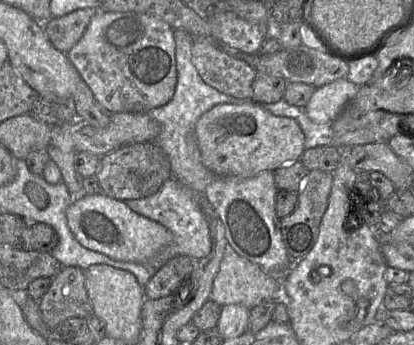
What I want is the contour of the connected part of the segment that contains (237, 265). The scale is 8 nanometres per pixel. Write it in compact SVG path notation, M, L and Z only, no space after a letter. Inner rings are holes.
M228 247L213 281L210 300L220 307L237 304L251 310L266 301L282 300L281 284L267 276L258 265L242 258Z

